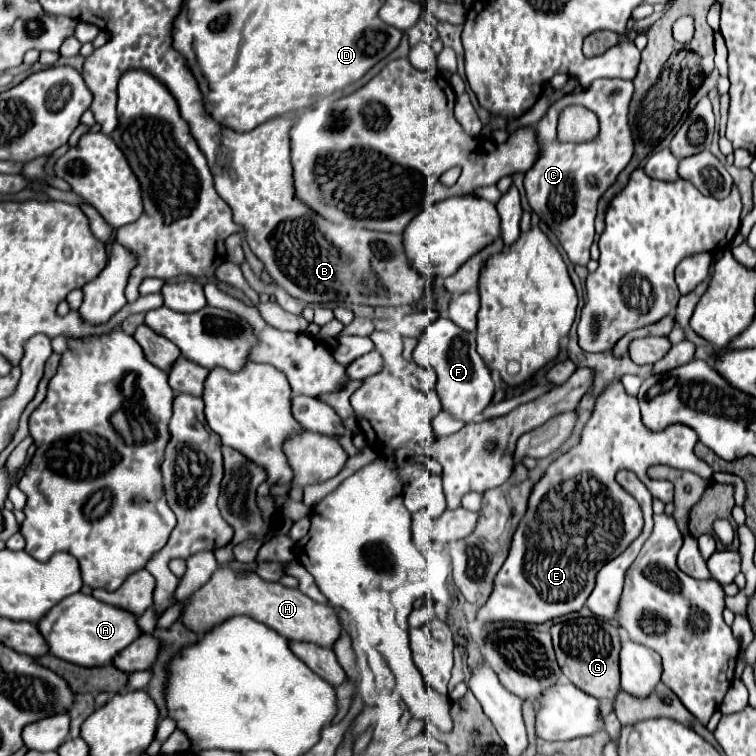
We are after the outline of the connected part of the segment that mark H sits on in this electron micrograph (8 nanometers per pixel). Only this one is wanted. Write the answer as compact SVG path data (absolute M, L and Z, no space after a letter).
M220 565L218 571L214 571L212 579L208 579L208 583L200 587L200 591L194 591L184 601L180 621L196 635L204 635L216 623L222 623L232 615L248 615L290 641L308 641L320 647L332 647L342 631L336 613L328 605L312 601L300 589L290 589L280 583L268 583L254 571L232 571L228 565Z

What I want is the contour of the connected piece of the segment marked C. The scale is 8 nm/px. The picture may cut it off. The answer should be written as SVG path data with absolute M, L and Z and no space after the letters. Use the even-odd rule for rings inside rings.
M598 79L580 93L572 93L558 99L536 125L536 141L540 147L540 155L524 175L526 199L530 207L540 215L540 219L556 233L560 245L564 247L568 259L574 265L586 265L590 261L590 245L594 241L594 217L598 199L616 181L618 173L628 165L634 153L634 143L628 125L630 97L632 81ZM568 105L582 105L596 113L600 125L596 139L588 143L558 141L556 135L558 111L562 111Z

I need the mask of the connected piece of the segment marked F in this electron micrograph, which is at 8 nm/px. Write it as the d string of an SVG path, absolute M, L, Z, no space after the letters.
M440 317L424 331L418 347L414 349L414 361L420 367L432 367L438 373L436 389L442 407L466 423L474 421L494 397L494 383L490 377L490 369L476 353L474 333L460 329L450 319Z

